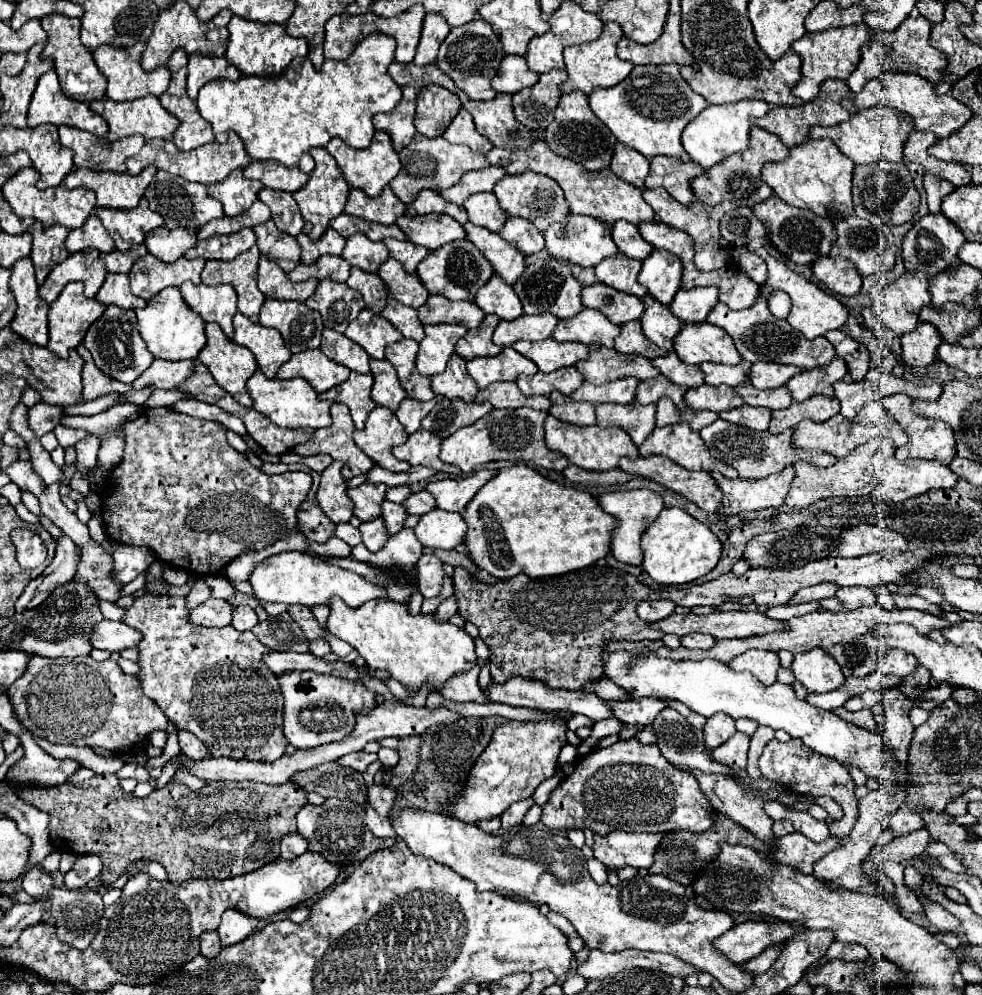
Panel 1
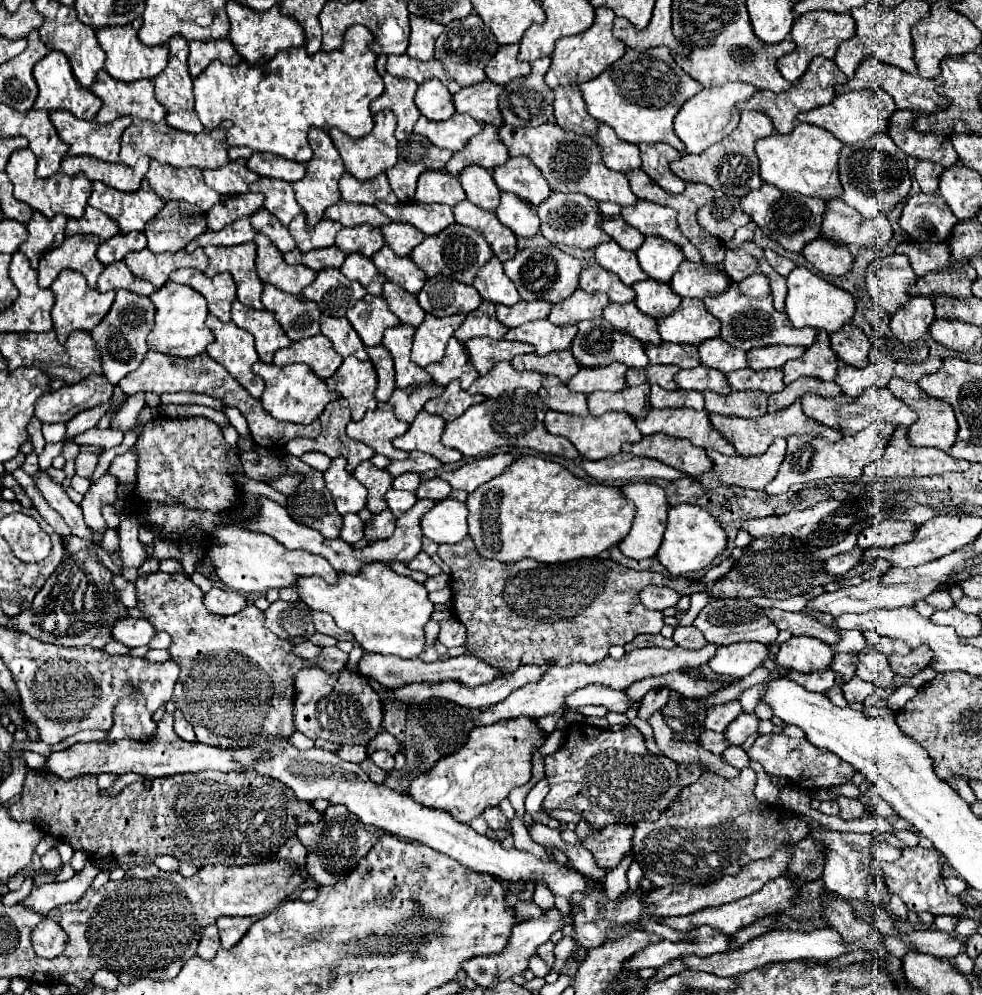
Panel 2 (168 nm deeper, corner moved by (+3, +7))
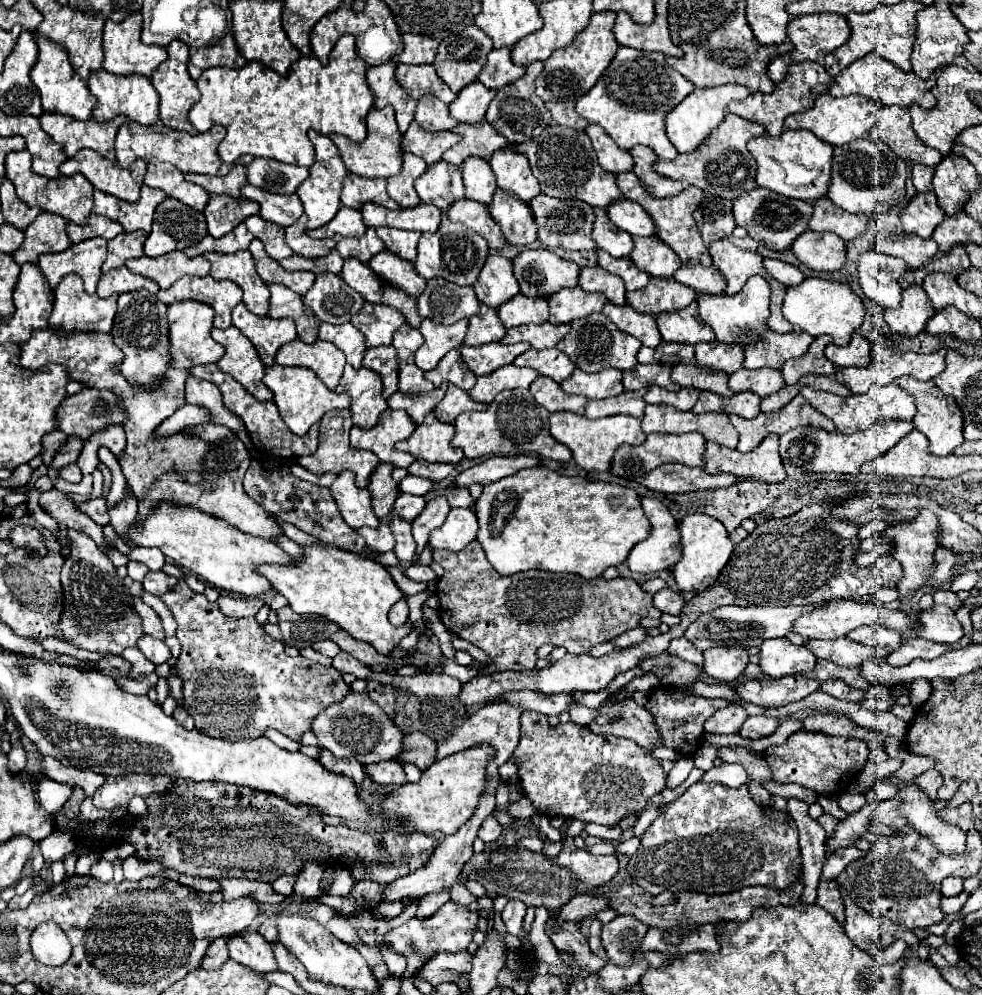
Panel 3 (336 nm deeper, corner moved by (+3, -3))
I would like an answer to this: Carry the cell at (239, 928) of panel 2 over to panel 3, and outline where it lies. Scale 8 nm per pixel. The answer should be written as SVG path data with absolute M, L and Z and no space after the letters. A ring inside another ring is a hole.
M242 932L228 938L230 958L258 972L274 972L278 964L272 954L272 946L258 932Z

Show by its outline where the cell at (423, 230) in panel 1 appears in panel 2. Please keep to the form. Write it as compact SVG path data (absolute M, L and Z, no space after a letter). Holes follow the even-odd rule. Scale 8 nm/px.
M376 202L376 206L380 208L382 214L386 214L390 220L394 222L408 222L412 226L416 226L420 232L424 232L426 236L434 236L438 232L442 232L446 226L454 224L454 216L452 216L452 208L446 204L420 204L420 202L398 202L398 204L388 204L388 202Z

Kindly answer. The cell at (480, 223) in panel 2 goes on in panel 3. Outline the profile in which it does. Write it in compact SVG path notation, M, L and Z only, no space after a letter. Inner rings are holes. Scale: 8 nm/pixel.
M458 200L450 206L448 210L448 218L452 218L452 222L460 222L468 228L472 228L474 232L478 232L482 238L486 238L490 250L498 252L504 244L506 238L500 230L500 226L490 218L490 212L484 204L472 202L472 200Z

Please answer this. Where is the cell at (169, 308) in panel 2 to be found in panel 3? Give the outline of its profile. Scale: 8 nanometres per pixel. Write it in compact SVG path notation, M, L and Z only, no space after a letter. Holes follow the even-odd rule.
M182 300L168 306L168 338L170 338L170 364L172 368L192 368L198 364L210 364L218 362L224 356L224 348L212 340L212 308L202 302Z

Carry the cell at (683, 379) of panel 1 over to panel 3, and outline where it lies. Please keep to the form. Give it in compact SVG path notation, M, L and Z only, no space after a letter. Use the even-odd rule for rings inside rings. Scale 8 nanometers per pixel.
M662 342L656 350L642 346L638 352L638 362L640 364L666 364L666 366L696 364L694 346L684 346L678 342Z

